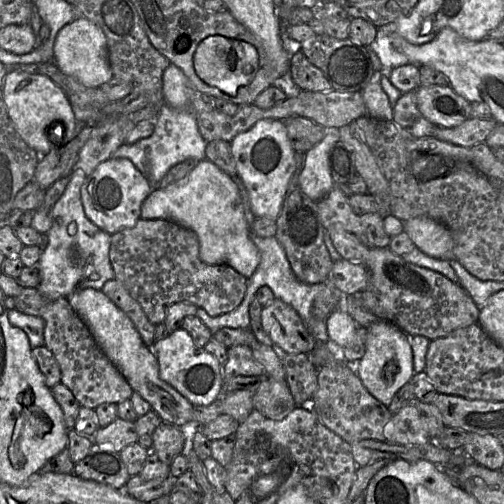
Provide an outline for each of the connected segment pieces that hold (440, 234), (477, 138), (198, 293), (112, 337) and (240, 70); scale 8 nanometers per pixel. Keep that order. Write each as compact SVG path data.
M418 216L403 221L403 228L416 247L425 254L438 259L455 258L453 236L441 222Z
M468 118L450 128L435 126L431 137L454 145L474 146L484 142L497 123L495 119Z
M140 218L133 228L111 235L109 257L115 279L124 285L154 325L164 322L167 308L174 303L187 301L203 309L208 315L216 317L233 311L246 293L247 278L228 265L203 263L199 258L199 241L196 234L171 220Z
M86 288L75 291L67 297L73 310L89 328L95 342L102 352L119 369L132 389L147 401L164 423L179 428L193 424L194 406L179 394L172 386L159 377L157 359L150 347L147 347L132 321L101 290Z
M213 35L198 44L193 56L193 64L196 74L205 83L236 95L254 77L258 66L258 54L253 45L243 40Z

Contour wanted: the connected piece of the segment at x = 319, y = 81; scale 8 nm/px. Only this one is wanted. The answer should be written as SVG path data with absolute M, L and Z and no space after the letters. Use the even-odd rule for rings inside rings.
M296 45L290 55L289 72L294 83L302 91L327 92L332 90L323 72L304 55L301 45Z

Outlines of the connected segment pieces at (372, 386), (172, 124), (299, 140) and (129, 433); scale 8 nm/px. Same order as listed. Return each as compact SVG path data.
M376 320L366 331L365 353L354 365L354 369L369 393L387 407L399 389L407 384L415 373L412 349L408 335L390 322Z
M166 102L163 103L154 122L154 132L151 136L134 144L122 144L112 155L112 158L129 159L147 178L153 187L158 184L167 172L176 164L187 159L202 161L206 159L207 142L201 136L195 113L192 110L175 109Z
M291 116L280 121L286 127L288 138L297 153L306 153L325 136L325 127L308 118Z
M118 417L109 425L99 427L89 438L93 444L119 453L126 446L137 442L135 423Z

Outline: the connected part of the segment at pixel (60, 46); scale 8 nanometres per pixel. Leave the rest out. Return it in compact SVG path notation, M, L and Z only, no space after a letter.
M76 17L58 32L54 62L64 74L89 88L98 88L113 77L106 37L99 26L84 17Z

